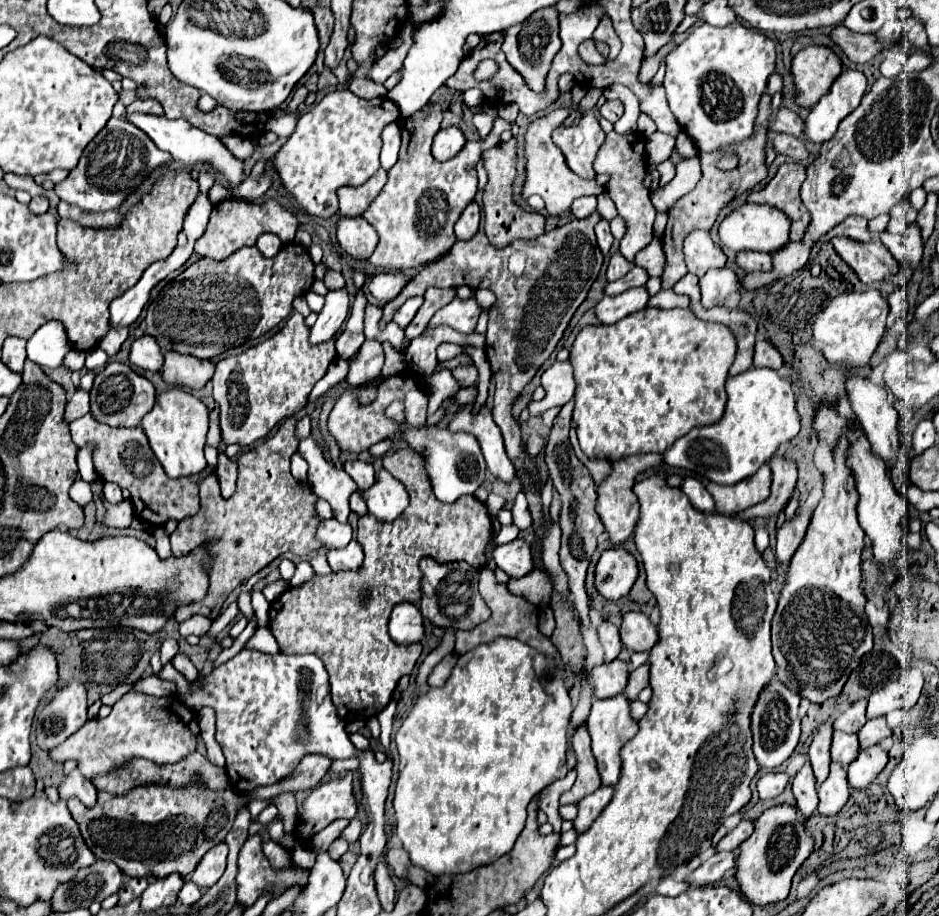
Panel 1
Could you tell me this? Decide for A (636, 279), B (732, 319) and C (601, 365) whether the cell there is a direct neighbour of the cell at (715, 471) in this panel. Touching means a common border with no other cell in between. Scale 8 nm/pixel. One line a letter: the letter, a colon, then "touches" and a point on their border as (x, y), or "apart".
A: apart
B: touches (741, 372)
C: touches (707, 424)

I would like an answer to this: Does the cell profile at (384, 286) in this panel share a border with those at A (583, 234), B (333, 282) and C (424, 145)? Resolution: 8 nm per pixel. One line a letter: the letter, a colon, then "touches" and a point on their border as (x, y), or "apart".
A: touches (400, 291)
B: apart
C: touches (389, 271)

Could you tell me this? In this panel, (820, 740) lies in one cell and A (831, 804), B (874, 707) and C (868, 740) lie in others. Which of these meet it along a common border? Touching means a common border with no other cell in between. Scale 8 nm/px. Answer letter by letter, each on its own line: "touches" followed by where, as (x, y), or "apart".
A: touches (827, 774)
B: apart
C: apart

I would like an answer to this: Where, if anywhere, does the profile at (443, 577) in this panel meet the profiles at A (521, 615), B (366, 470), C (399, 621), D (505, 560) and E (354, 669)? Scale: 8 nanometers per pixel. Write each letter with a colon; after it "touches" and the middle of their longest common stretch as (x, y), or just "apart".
A: touches (485, 603)
B: apart
C: touches (421, 612)
D: apart
E: touches (440, 564)

